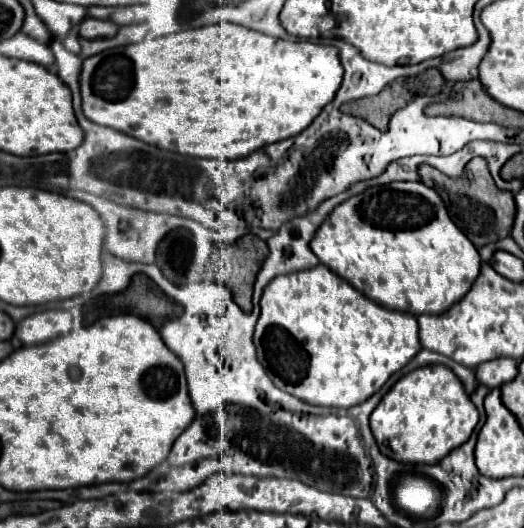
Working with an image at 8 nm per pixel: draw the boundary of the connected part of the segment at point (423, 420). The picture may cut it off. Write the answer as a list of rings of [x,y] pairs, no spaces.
[[[423,366],[423,368],[417,368],[417,370],[409,372],[407,376],[403,376],[383,396],[383,400],[377,404],[377,408],[373,410],[369,420],[371,420],[373,436],[383,454],[387,454],[389,458],[399,460],[403,464],[435,464],[435,462],[439,462],[439,458],[447,456],[451,452],[451,448],[467,442],[473,428],[477,426],[479,414],[477,414],[477,408],[473,406],[473,402],[469,400],[469,394],[465,392],[463,384],[447,366]]]

